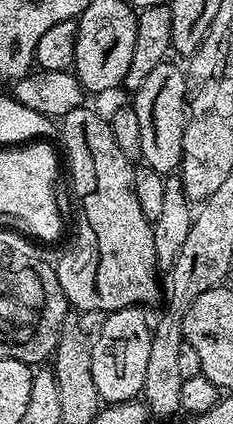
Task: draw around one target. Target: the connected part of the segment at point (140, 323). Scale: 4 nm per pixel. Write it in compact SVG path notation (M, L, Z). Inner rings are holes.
M142 307L122 308L116 312L106 313L102 317L103 325L99 333L90 341L91 361L93 362L93 386L97 386L97 394L104 405L123 404L126 400L135 400L145 386L145 369L148 367L149 348L152 335L152 325Z

